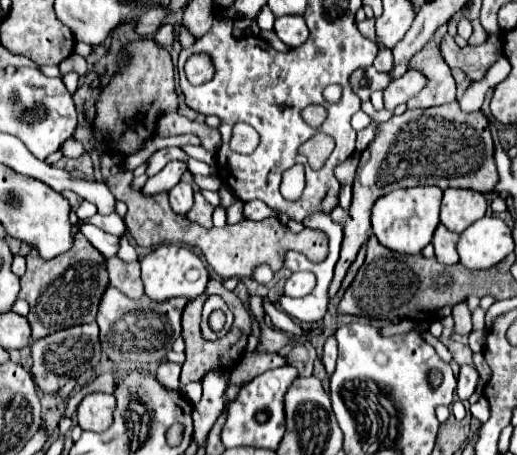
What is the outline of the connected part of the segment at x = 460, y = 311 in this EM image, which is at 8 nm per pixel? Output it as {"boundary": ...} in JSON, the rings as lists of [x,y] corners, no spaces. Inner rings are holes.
{"boundary":[[[465,301],[453,307],[453,317],[455,317],[455,331],[459,335],[467,335],[471,331],[471,311]]]}

